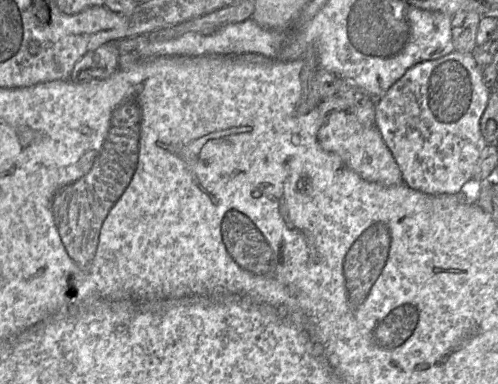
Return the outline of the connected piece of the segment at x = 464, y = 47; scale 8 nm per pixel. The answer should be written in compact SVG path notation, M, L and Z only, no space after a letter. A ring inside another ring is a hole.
M459 11L452 17L451 33L454 50L472 53L477 47L476 34L481 20L478 12Z

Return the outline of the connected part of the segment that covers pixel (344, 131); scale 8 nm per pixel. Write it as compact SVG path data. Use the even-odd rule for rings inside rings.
M346 111L331 113L320 127L317 140L323 150L337 154L361 178L385 186L404 183L403 176L392 153L376 127L365 126L355 115Z

